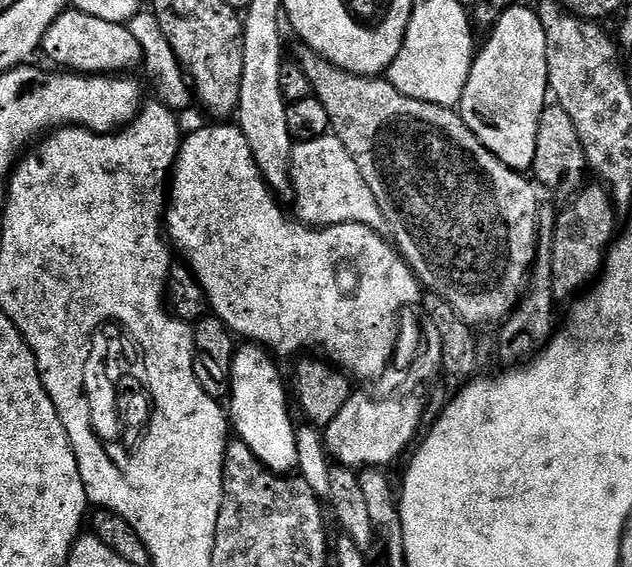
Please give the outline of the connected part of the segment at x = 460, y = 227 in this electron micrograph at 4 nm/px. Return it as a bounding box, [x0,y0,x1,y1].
[292,42,539,329]

